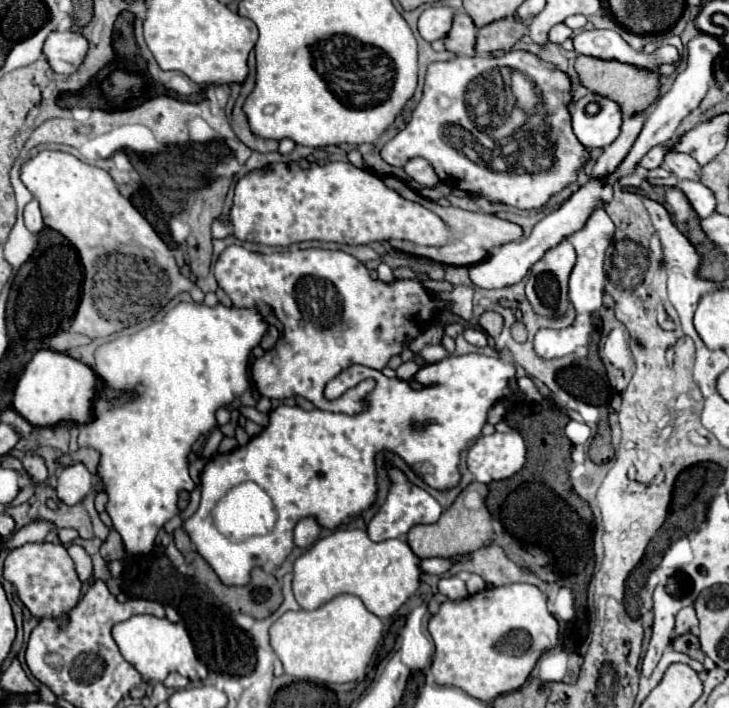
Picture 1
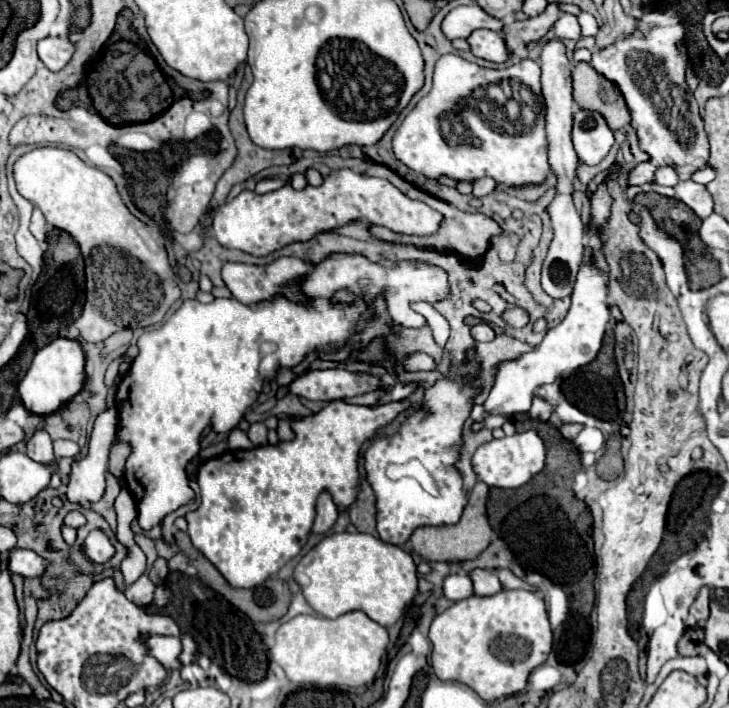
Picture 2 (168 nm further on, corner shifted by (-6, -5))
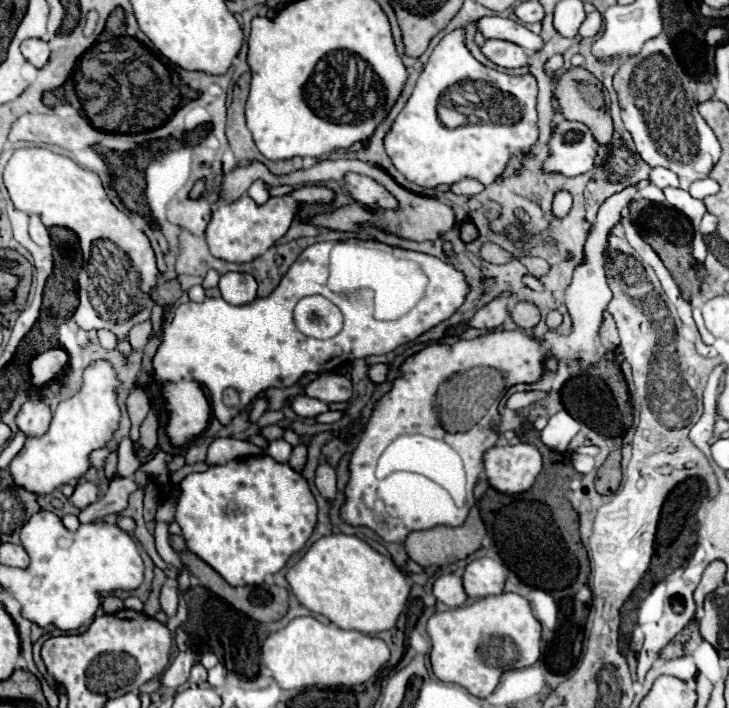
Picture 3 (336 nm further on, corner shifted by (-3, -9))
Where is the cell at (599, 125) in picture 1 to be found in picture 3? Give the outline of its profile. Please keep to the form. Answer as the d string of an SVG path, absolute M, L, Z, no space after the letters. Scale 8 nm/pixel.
M559 120L547 146L549 156L543 164L543 172L563 174L567 178L589 172L599 148L589 128L573 120Z

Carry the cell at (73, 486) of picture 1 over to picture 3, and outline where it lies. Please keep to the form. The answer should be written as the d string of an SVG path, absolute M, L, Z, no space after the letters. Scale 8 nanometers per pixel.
M81 480L79 484L77 484L77 488L75 488L75 492L73 492L73 496L69 498L79 510L83 510L85 506L89 506L89 504L93 504L95 500L97 500L97 496L99 496L99 490L97 490L97 486L93 484L93 482L87 482L87 480Z

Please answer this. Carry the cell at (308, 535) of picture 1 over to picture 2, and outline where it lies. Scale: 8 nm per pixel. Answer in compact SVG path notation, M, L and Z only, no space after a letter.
M324 492L320 498L318 498L318 506L316 506L316 520L312 524L312 532L314 534L326 534L334 522L338 518L338 510L332 502L332 498Z

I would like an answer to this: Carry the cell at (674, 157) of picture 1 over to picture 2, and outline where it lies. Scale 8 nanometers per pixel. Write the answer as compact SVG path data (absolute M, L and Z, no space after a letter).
M670 22L668 26L652 28L648 36L624 38L624 40L618 40L618 42L602 48L602 50L592 52L590 64L596 72L606 76L620 88L620 92L630 108L632 126L638 132L640 148L644 148L644 152L648 152L650 158L658 166L672 166L680 180L690 180L690 176L696 170L700 170L708 164L708 138L704 136L704 124L698 114L698 104L694 100L694 108L692 108L692 102L690 102L692 92L684 82L686 60L678 50L678 42L684 38L684 34L686 34L686 30L680 22Z

